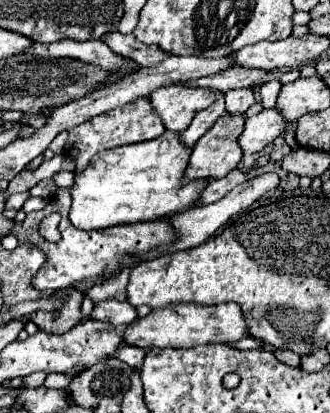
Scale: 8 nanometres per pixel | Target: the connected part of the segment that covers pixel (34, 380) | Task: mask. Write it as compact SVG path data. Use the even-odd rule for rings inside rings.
M37 371L37 373L31 373L31 375L23 377L23 385L21 385L21 389L29 389L29 387L35 389L35 387L41 387L47 375L49 375L49 373L45 373L45 371Z

